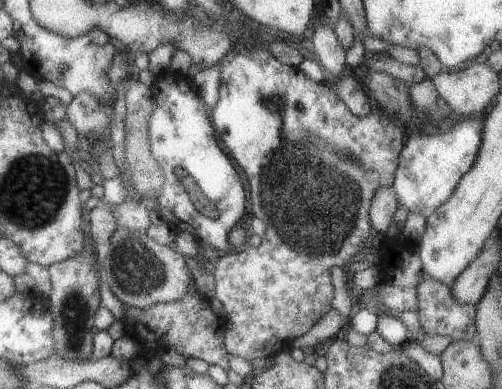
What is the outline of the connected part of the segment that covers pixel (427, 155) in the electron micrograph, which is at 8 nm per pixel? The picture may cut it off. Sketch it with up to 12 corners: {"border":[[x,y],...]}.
{"border":[[469,117],[404,144],[398,205],[427,215],[473,167],[483,123]]}

